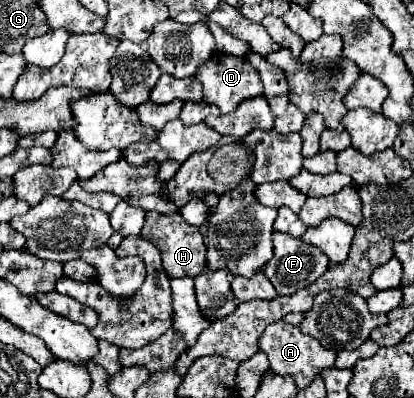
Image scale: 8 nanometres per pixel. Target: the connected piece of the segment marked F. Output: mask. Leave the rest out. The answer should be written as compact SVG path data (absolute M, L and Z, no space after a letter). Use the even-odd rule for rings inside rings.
M273 233L273 247L275 247L273 259L263 265L263 273L273 283L273 287L277 289L279 295L291 295L299 289L309 287L329 267L327 255L323 255L323 251L319 251L317 247L311 247L311 245L303 243L301 239L295 239L295 237L283 235L283 233Z

